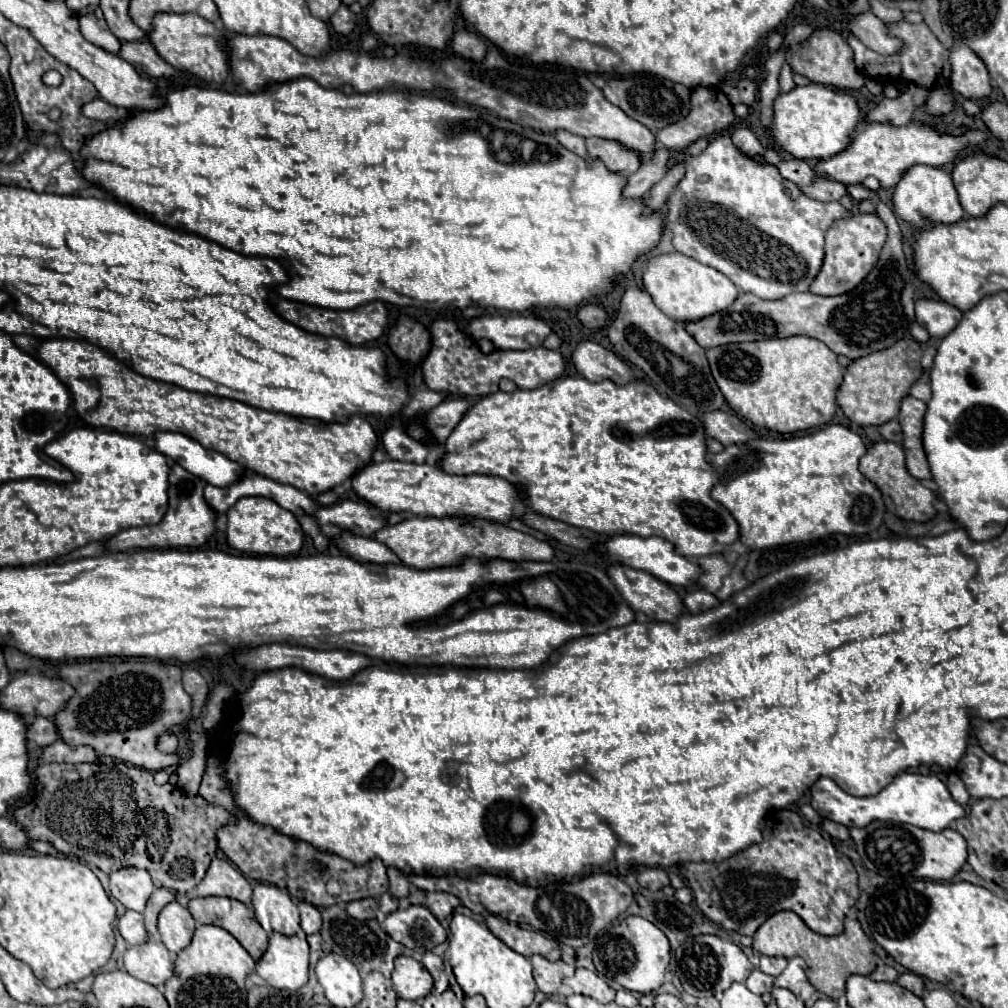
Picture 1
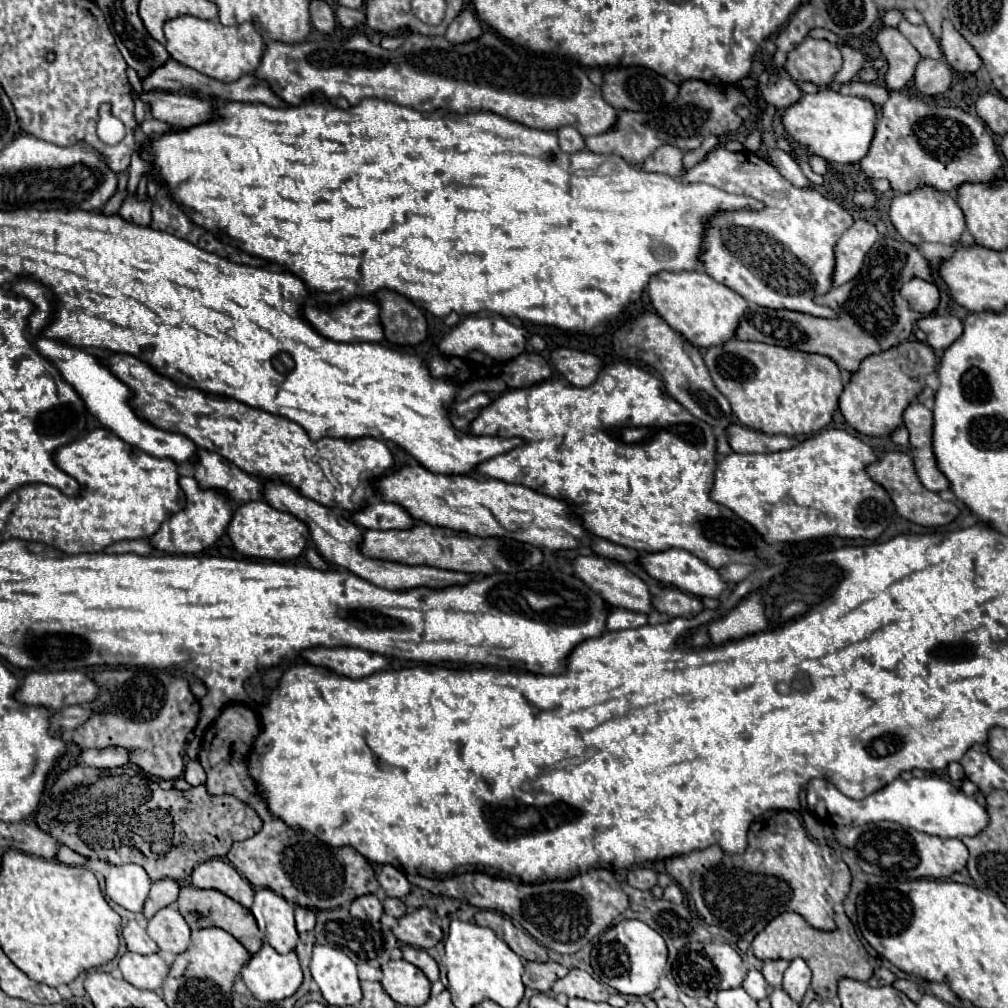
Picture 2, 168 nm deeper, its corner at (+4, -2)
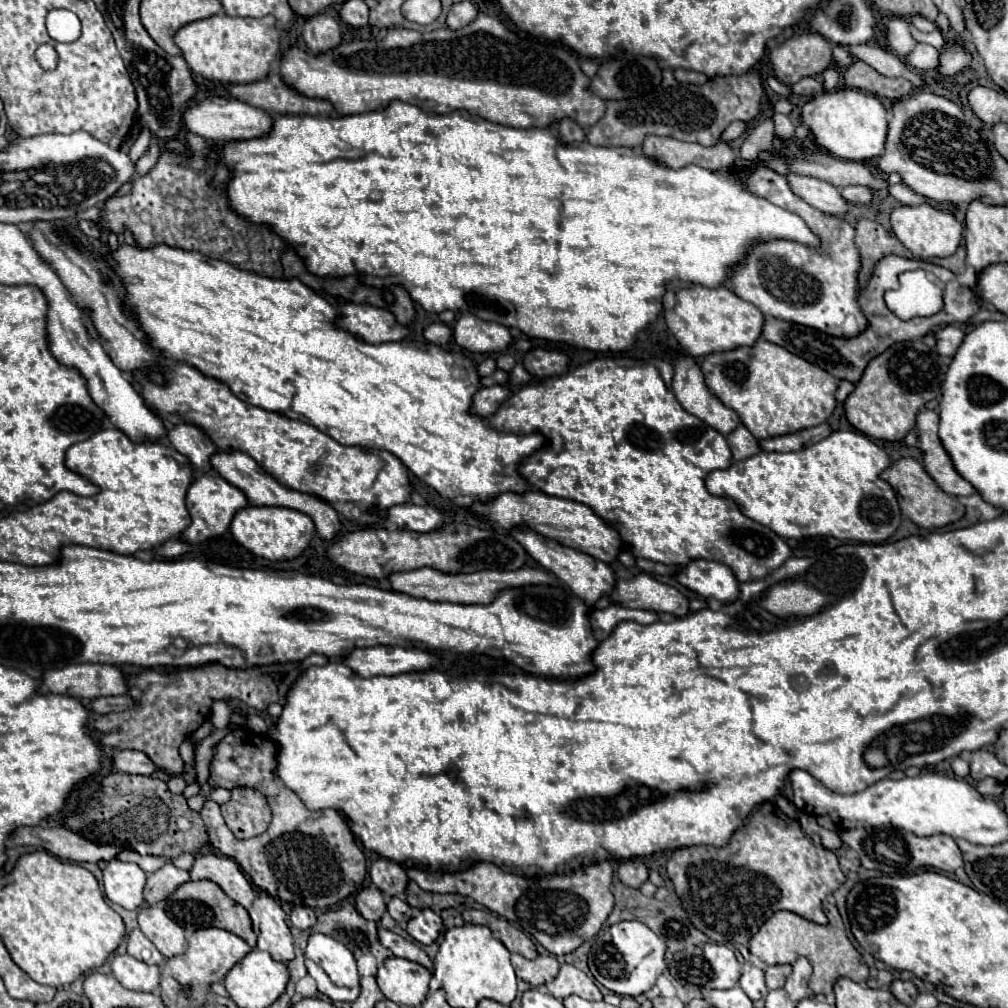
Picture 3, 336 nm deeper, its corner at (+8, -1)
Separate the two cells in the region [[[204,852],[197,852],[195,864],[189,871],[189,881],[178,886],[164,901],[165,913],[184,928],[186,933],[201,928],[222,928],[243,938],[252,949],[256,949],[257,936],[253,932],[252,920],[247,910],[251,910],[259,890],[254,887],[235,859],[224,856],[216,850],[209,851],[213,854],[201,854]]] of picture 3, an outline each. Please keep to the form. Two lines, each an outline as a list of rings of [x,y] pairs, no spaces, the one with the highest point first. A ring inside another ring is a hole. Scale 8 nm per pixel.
[[[216,850],[209,851],[213,854],[201,854],[204,852],[197,852],[195,864],[189,871],[190,879],[193,881],[212,880],[234,902],[241,904],[246,910],[251,910],[253,900],[256,900],[259,890],[254,887],[235,859],[224,856]]]
[[[189,879],[185,884],[178,886],[174,892],[164,901],[164,909],[171,920],[184,928],[186,933],[200,930],[201,928],[222,928],[232,934],[243,938],[252,949],[256,949],[257,936],[253,932],[252,920],[248,911],[229,898],[218,884],[212,880],[193,881]]]

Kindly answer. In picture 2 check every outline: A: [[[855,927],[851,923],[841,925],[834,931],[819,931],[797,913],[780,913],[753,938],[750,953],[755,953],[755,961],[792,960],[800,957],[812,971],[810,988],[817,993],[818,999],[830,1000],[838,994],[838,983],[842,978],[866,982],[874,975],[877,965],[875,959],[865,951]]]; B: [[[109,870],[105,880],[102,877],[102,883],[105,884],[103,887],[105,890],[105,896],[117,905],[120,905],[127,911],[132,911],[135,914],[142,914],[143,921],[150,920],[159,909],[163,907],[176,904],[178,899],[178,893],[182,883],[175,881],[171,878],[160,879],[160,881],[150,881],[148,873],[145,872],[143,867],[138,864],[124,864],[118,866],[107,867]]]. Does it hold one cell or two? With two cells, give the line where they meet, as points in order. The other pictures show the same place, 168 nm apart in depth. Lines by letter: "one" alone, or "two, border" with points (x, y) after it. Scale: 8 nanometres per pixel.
A: one
B: two, border (152, 882), (143, 903), (142, 913)

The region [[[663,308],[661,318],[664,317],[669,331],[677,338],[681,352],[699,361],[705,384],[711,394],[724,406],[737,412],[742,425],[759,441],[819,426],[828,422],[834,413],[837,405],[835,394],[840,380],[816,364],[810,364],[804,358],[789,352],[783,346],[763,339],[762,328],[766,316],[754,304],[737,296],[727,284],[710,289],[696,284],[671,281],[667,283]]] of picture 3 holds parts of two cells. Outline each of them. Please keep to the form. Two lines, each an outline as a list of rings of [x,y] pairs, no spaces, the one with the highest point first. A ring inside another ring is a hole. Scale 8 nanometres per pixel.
[[[671,281],[667,283],[663,298],[663,312],[669,331],[679,342],[681,352],[696,359],[741,346],[752,346],[762,337],[766,316],[751,302],[747,302],[730,290],[728,285],[704,288],[696,284]]]
[[[759,337],[752,346],[702,357],[699,365],[711,394],[737,412],[742,425],[759,441],[828,422],[837,405],[835,394],[840,380],[763,337]]]

